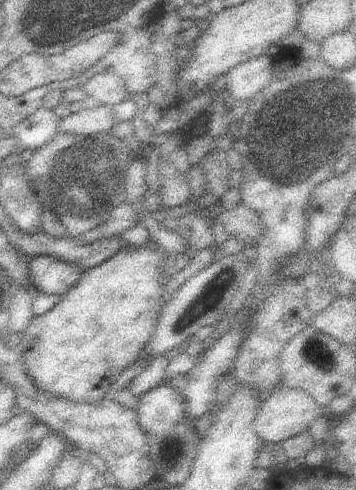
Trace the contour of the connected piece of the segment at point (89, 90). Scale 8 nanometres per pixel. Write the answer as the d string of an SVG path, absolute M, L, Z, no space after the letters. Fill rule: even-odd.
M110 71L92 75L81 88L84 90L87 99L94 98L100 104L111 106L122 103L130 95L124 81Z

